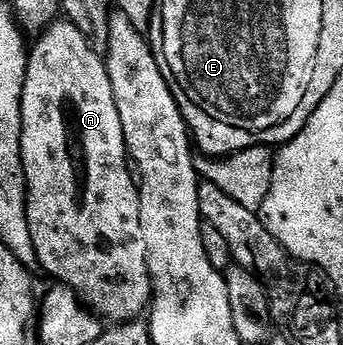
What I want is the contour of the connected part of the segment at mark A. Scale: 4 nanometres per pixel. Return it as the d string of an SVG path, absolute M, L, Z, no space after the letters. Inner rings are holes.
M57 19L44 30L43 33L39 34L35 38L36 46L33 44L31 46L30 52L28 54L28 70L26 71L26 79L24 80L24 90L22 91L22 103L20 104L20 110L22 111L22 135L20 136L20 158L22 159L22 168L24 168L24 187L26 190L26 200L28 202L28 227L30 229L30 239L32 240L32 252L34 254L35 260L40 261L40 265L49 273L53 278L53 282L59 283L61 285L66 285L68 288L76 292L77 298L83 301L93 313L99 315L101 318L107 319L112 323L123 323L130 321L141 316L140 313L149 308L150 305L150 282L148 279L148 264L144 259L144 241L140 237L140 190L134 184L133 174L130 172L130 158L128 155L128 148L124 142L124 132L122 131L122 119L118 115L118 103L114 103L114 87L110 87L110 75L108 74L108 66L106 64L105 58L101 56L99 52L94 48L92 42L88 40L86 35L82 33L72 23L67 19Z

